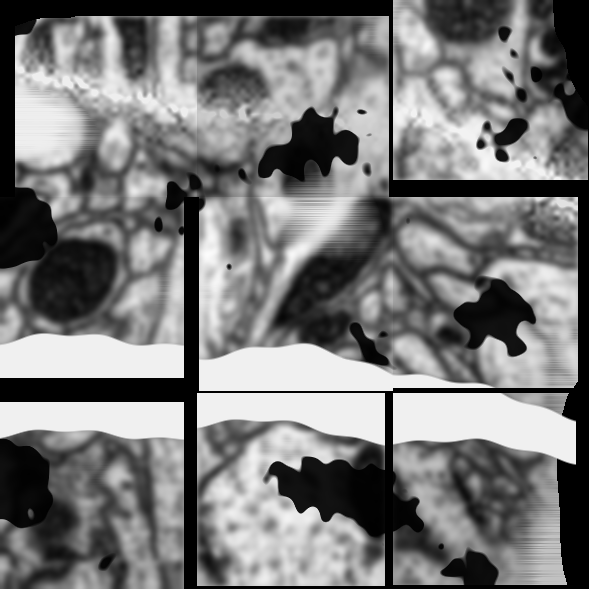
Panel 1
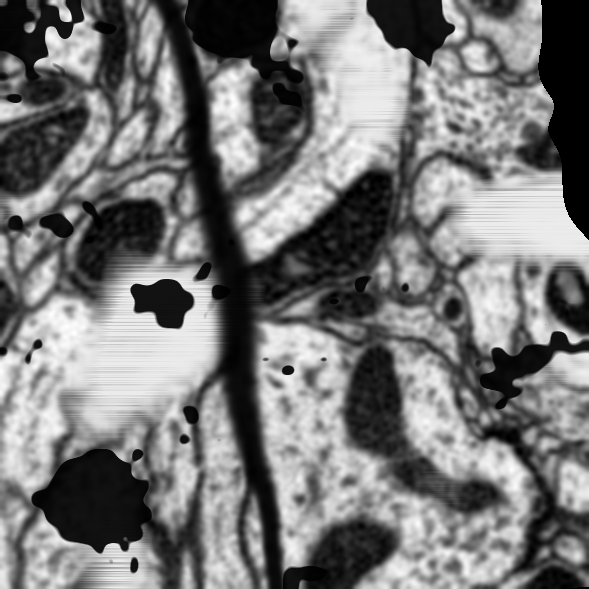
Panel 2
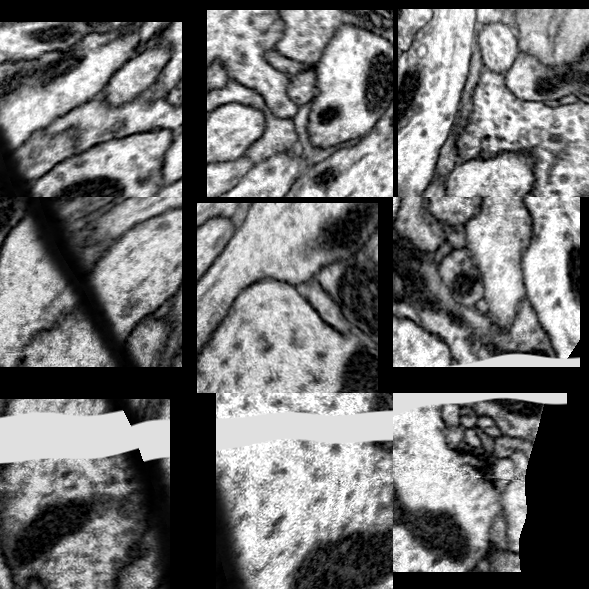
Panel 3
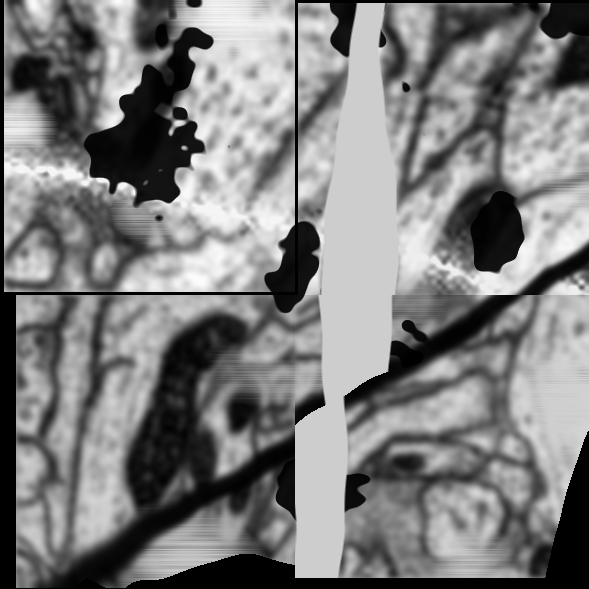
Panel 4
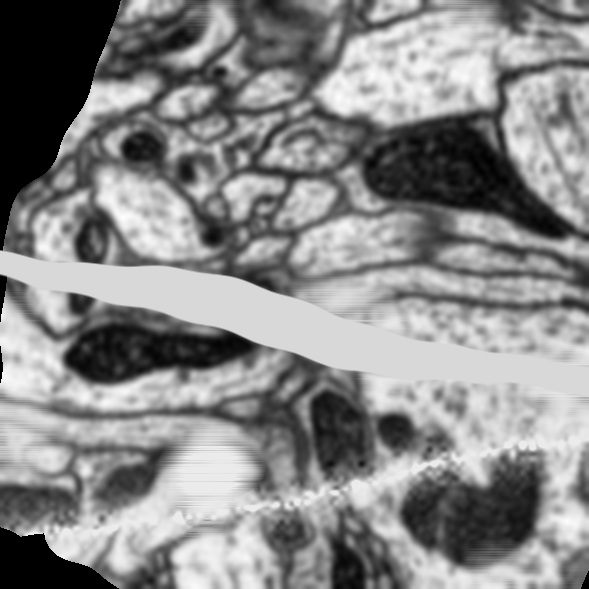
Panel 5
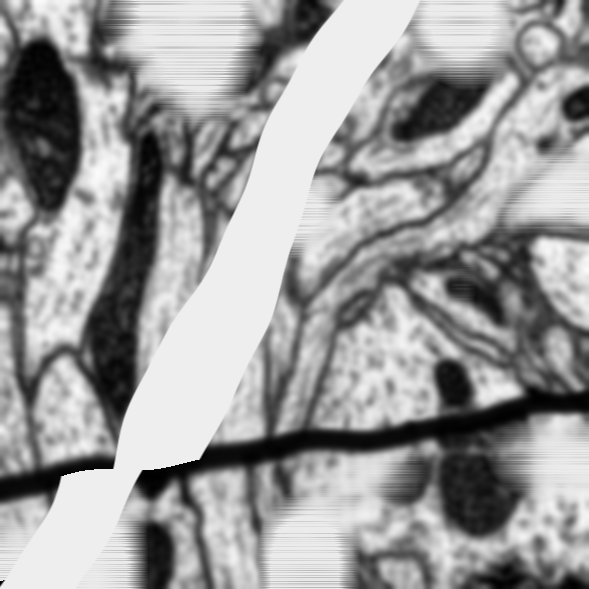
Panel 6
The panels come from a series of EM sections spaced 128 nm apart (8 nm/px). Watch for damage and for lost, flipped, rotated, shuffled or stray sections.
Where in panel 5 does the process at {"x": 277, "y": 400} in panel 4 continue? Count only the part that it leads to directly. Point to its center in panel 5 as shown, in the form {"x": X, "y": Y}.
{"x": 266, "y": 208}

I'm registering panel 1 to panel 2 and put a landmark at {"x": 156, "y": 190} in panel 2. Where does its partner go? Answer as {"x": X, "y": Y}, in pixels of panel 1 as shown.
{"x": 114, "y": 229}

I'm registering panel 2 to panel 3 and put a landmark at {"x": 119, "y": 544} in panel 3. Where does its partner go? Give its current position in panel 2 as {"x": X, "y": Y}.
{"x": 161, "y": 585}

